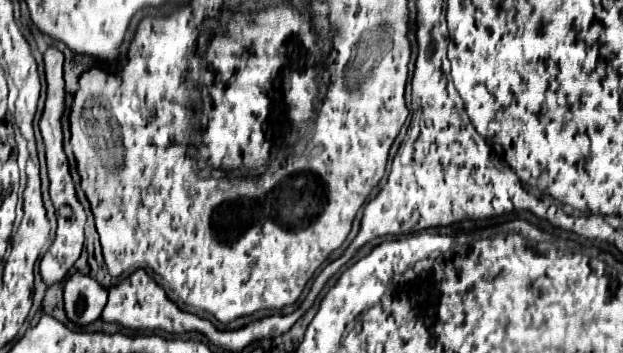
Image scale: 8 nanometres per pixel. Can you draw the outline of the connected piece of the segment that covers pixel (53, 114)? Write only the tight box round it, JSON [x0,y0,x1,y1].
[40,48,86,286]

